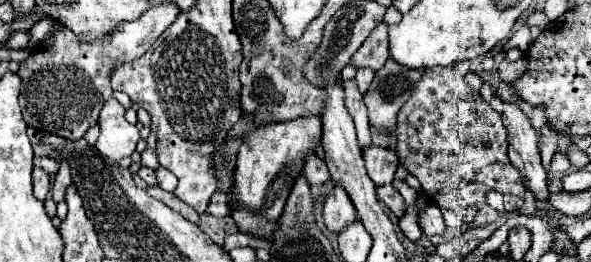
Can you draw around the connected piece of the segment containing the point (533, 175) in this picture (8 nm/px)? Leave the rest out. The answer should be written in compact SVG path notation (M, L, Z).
M484 82L482 84L482 90L480 90L480 96L502 116L502 124L504 124L504 128L506 128L506 142L508 142L508 158L510 158L510 162L512 162L512 166L520 172L520 176L522 176L522 182L524 182L524 186L534 194L534 198L536 200L540 200L540 202L548 202L548 186L546 186L546 170L542 168L542 162L540 162L540 152L538 152L538 146L536 146L536 140L538 140L538 136L536 136L536 130L532 128L532 124L530 124L530 120L522 114L522 110L516 106L516 104L506 104L506 102L502 102L496 94L494 94L494 88L488 84L488 82Z

